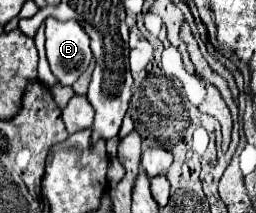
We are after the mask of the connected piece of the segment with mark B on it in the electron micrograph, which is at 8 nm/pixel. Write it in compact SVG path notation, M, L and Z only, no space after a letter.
M51 16L45 20L45 38L51 72L59 84L75 84L79 74L83 74L93 60L93 52L89 48L91 40L77 22L59 22Z

